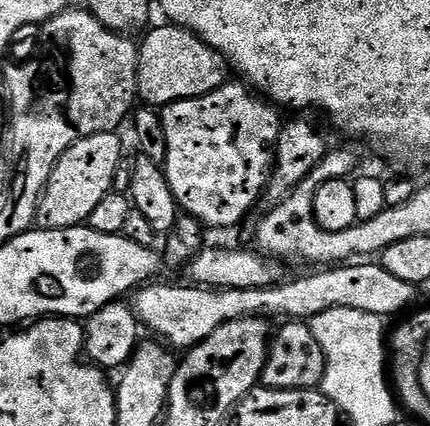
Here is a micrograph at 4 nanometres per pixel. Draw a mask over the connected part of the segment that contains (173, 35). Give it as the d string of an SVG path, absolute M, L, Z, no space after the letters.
M164 22L161 28L154 28L138 44L136 94L141 101L144 100L145 105L163 110L179 100L193 100L210 94L229 79L228 61L202 38L198 38L190 30L176 27L171 22Z

